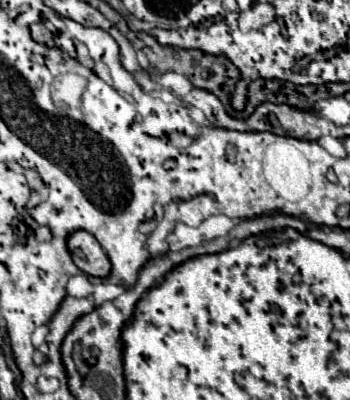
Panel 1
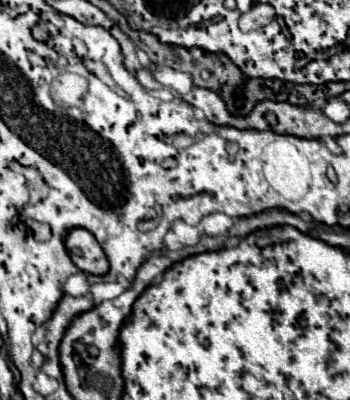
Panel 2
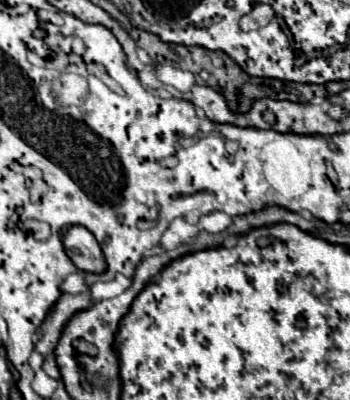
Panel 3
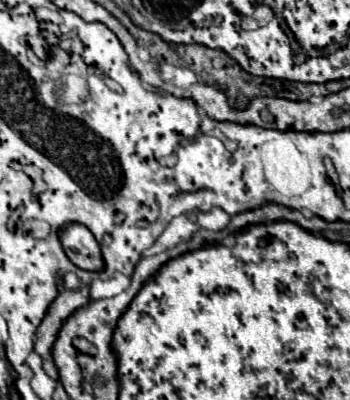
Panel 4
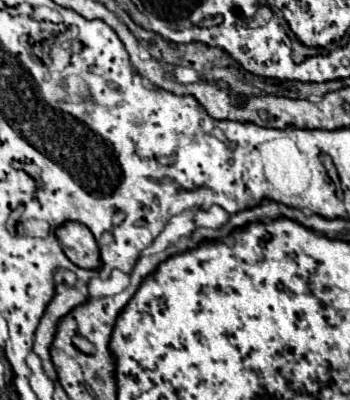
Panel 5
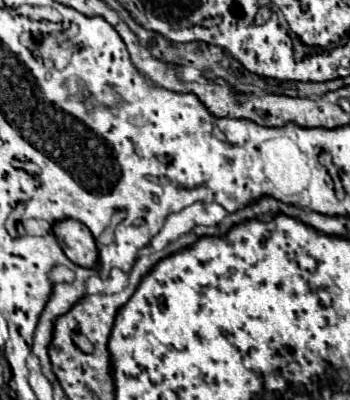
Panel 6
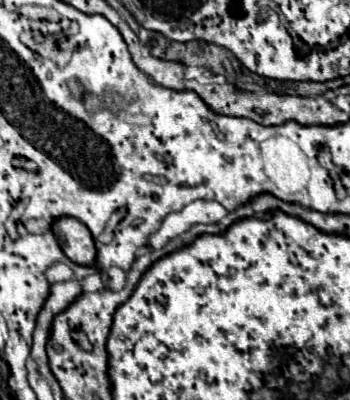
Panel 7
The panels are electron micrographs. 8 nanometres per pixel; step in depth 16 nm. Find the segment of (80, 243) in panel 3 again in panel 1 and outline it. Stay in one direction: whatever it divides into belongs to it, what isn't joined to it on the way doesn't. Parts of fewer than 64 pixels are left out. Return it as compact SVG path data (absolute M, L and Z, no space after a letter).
M74 230L68 236L68 250L70 250L70 256L72 256L74 264L82 272L86 272L90 276L110 274L108 256L106 256L106 252L100 248L98 240L90 232Z

